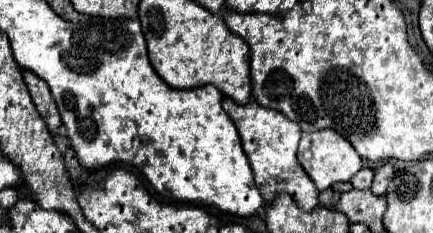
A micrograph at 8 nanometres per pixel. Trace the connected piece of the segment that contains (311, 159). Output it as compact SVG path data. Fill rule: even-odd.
M332 129L304 133L298 147L298 163L302 165L302 169L308 173L308 177L316 183L320 191L328 189L338 181L350 181L362 169L362 159L356 153L356 149L352 149L352 143L346 137L340 137L340 133Z

